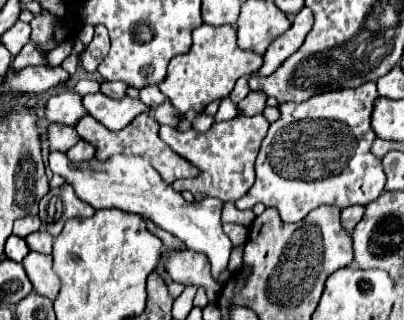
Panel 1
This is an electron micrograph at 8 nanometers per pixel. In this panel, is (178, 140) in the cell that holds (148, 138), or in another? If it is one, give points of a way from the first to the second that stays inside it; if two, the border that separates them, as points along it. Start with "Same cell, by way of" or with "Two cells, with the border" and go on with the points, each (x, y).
Two cells, with the border (161, 125), (159, 130), (161, 140), (166, 142), (180, 157), (186, 158), (186, 161), (189, 161), (198, 169), (196, 176)

